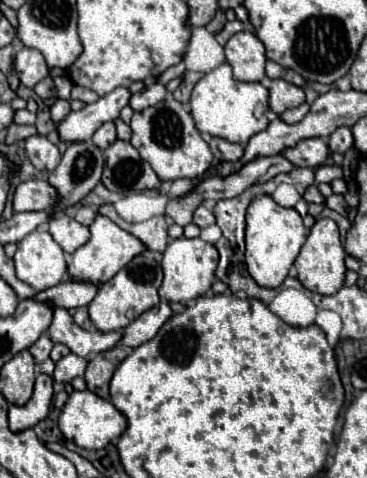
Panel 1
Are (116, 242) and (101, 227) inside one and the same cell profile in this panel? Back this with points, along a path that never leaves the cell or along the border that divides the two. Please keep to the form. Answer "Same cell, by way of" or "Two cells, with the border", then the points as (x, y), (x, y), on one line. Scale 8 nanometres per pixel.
Same cell, by way of (106, 241)

